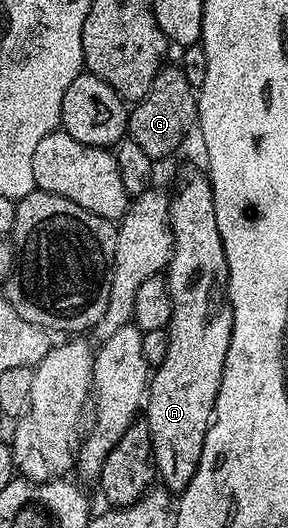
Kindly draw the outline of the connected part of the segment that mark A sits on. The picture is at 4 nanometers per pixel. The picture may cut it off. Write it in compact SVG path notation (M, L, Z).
M188 168L176 180L176 189L171 189L171 199L168 201L168 225L172 227L172 257L168 259L168 267L166 269L166 279L168 282L168 293L172 295L172 321L168 323L168 345L166 346L166 358L151 373L150 383L146 396L146 423L150 430L150 438L152 439L152 462L156 470L159 483L167 488L172 494L179 494L186 490L186 486L190 486L190 478L194 478L194 474L200 465L202 458L202 446L206 442L206 434L208 426L212 422L212 414L216 411L216 395L220 389L222 382L222 374L224 373L224 363L226 362L226 354L228 347L232 341L232 303L228 300L228 263L226 262L226 250L222 246L222 234L218 234L218 218L214 214L214 202L212 201L212 183L208 181L207 175L203 171L200 172L196 168Z

